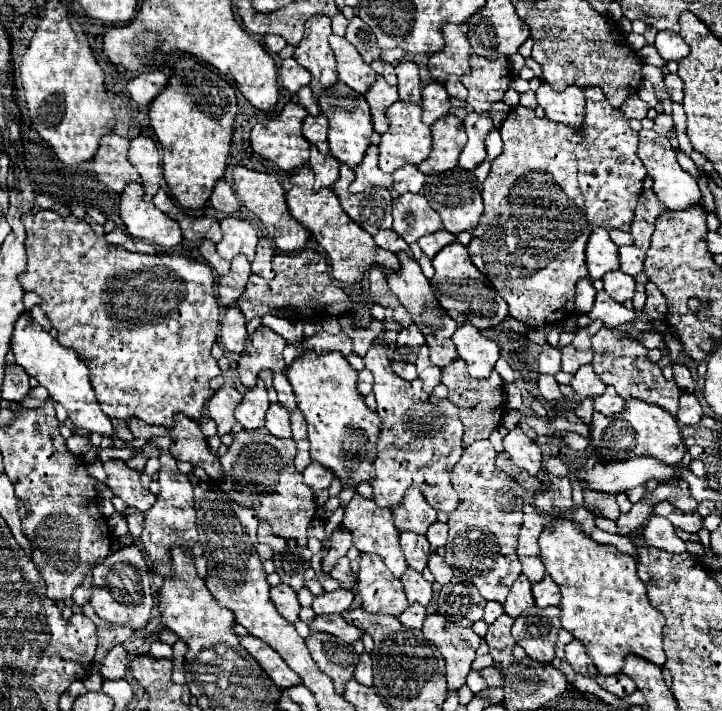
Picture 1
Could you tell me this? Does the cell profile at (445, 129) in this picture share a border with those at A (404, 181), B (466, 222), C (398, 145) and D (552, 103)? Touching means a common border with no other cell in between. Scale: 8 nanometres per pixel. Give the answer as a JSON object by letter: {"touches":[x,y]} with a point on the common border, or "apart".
{"A":{"touches":[421,171]},"B":{"touches":[442,172]},"C":{"touches":[430,149]},"D":"apart"}

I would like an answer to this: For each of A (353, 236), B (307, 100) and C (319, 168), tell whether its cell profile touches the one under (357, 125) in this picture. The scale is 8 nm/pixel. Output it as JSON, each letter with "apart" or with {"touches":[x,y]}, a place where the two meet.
{"A":"apart","B":{"touches":[318,105]},"C":{"touches":[335,158]}}

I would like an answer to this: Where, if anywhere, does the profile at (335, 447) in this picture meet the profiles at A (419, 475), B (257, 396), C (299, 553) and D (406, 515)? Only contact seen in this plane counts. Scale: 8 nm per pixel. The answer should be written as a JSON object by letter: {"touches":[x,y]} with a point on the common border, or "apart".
{"A":{"touches":[376,446]},"B":"apart","C":"apart","D":"apart"}

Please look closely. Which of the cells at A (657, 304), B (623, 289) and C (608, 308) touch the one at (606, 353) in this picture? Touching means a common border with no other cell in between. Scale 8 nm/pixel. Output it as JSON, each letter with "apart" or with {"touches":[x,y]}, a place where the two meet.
{"A":"apart","B":"apart","C":{"touches":[612,327]}}

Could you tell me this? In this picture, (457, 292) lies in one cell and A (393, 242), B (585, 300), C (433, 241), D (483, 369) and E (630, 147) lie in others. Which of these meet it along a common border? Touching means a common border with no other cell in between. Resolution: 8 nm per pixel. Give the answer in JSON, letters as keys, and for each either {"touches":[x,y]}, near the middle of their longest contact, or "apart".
{"A":"apart","B":"apart","C":{"touches":[443,248]},"D":{"touches":[470,323]},"E":{"touches":[488,281]}}

